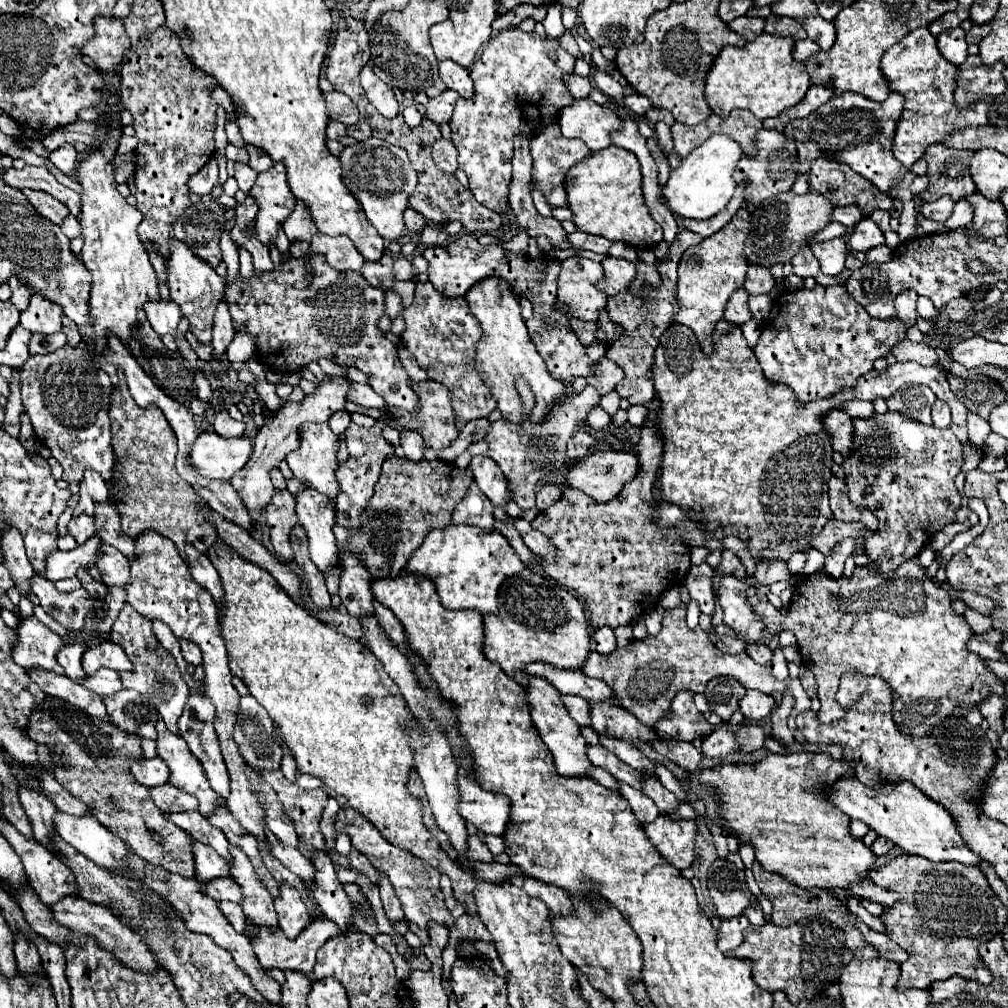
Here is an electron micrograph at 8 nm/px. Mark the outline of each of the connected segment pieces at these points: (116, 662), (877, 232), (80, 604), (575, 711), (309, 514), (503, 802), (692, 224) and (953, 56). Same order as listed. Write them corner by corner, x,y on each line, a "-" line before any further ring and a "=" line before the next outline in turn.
105,641
93,649
87,649
83,655
83,669
87,675
93,675
101,667
109,667
115,671
133,671
133,665
125,657
125,651
111,641
=
865,217
853,231
851,231
851,237
849,237
849,247
853,251
869,251
877,245
885,243
885,237
881,233
881,229
873,223
871,217
=
33,577
31,591
39,597
39,605
53,615
65,629
77,631
83,625
83,615
91,611
91,595
81,587
69,593
61,593
51,581
=
563,695
563,703
569,709
571,717
579,725
591,725
591,705
589,705
589,701
573,697
573,695
=
305,487
297,497
297,517
309,535
309,553
323,575
337,567
337,541
333,535
335,509
331,499
=
461,777
461,815
485,835
505,837
509,825
509,799
505,795
487,793
477,783
=
721,211
717,217
711,217
709,221
683,221
683,227
697,231
701,237
709,237
717,233
721,227
725,227
731,219
733,215
725,215
725,211
=
961,27
945,29
937,37
937,47
943,53
943,57
955,65
961,65
967,59
967,43
965,43
965,31

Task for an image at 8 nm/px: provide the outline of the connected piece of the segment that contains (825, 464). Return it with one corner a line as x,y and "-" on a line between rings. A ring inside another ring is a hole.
719,321
713,331
715,353
709,357
701,351
695,333
681,323
673,323
665,335
661,335
659,347
655,349
653,361
653,381
655,391
661,399
659,425
665,435
663,461
661,461
661,495
663,501
675,503
681,509
693,509
696,520
708,530
719,526
737,525
737,535
745,541
755,555
761,559
789,559
795,551
809,551
811,541
823,531
825,523
833,517
827,497
827,481
831,477
833,447
831,433
823,427
823,417
827,411
841,407
847,401
863,399
877,401
889,399
901,385
923,383
935,391
935,395
951,405
953,423
951,431
961,443
967,443
967,409
951,393
945,375
939,369
929,369
917,363
895,363
885,371
871,371
857,379
855,387
841,389
825,399
813,403
797,401
795,393
783,383
771,383
755,359
753,349
747,345
741,327

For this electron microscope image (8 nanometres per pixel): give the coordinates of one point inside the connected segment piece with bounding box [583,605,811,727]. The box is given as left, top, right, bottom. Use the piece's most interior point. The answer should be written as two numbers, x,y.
645,674

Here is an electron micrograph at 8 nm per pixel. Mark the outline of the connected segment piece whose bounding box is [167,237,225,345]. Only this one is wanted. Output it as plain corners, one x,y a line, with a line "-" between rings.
173,237
173,241
169,241
169,249
171,249
171,259
167,263
167,273
169,273
167,287
171,291
171,299
181,307
181,313
191,321
191,333
195,333
195,337
201,343
209,345
213,315
217,311
217,305
223,301
223,293
225,293
225,279
219,277
215,269
209,263
205,263
205,259
197,257
179,239

